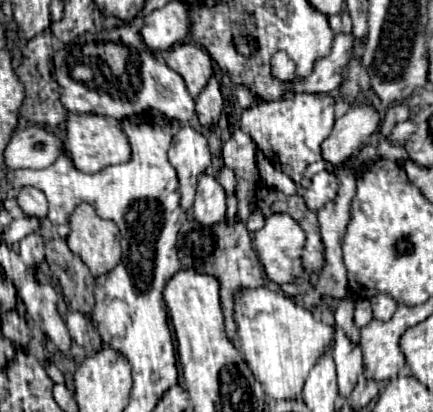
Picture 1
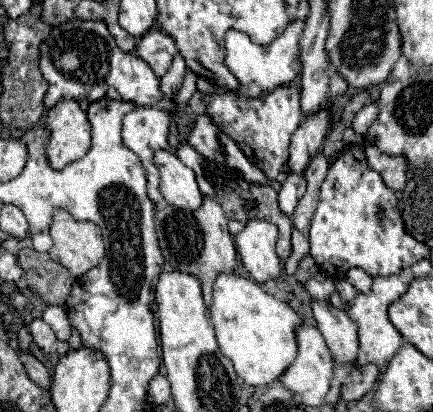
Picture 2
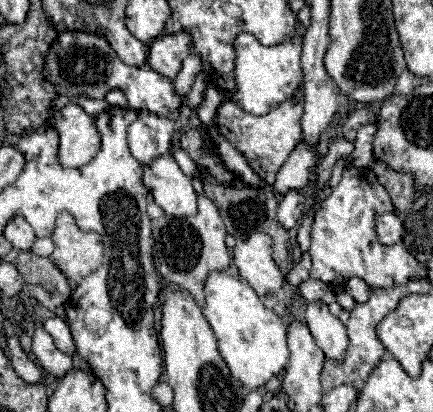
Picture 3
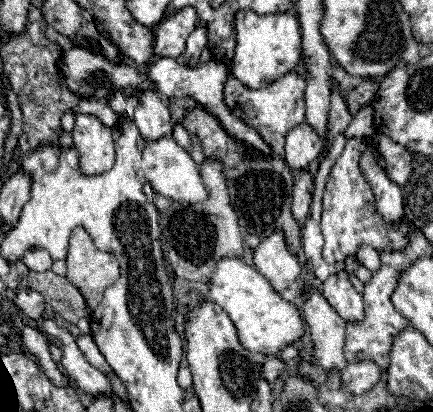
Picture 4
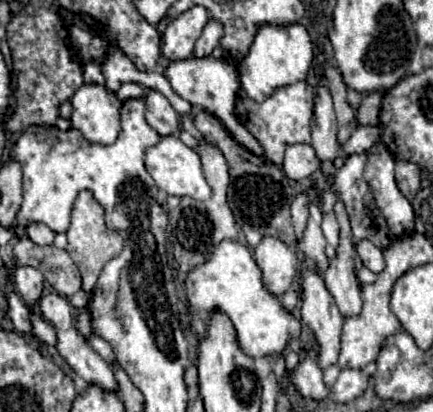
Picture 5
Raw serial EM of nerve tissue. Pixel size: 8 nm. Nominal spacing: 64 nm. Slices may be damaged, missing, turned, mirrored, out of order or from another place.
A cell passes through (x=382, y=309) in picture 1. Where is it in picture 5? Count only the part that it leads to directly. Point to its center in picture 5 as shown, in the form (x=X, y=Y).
(x=372, y=257)

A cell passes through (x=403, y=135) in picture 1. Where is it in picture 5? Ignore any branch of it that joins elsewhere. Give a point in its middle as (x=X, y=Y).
(x=362, y=141)

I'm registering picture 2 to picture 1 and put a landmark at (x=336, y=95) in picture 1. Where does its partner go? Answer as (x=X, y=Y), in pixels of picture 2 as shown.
(x=303, y=80)

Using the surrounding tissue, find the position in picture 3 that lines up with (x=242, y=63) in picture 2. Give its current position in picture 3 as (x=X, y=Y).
(x=251, y=70)

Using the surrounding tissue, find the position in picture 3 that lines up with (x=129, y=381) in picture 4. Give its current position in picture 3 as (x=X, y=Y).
(x=102, y=369)

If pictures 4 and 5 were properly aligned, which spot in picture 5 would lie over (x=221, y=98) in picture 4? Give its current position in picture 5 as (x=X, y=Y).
(x=228, y=105)

